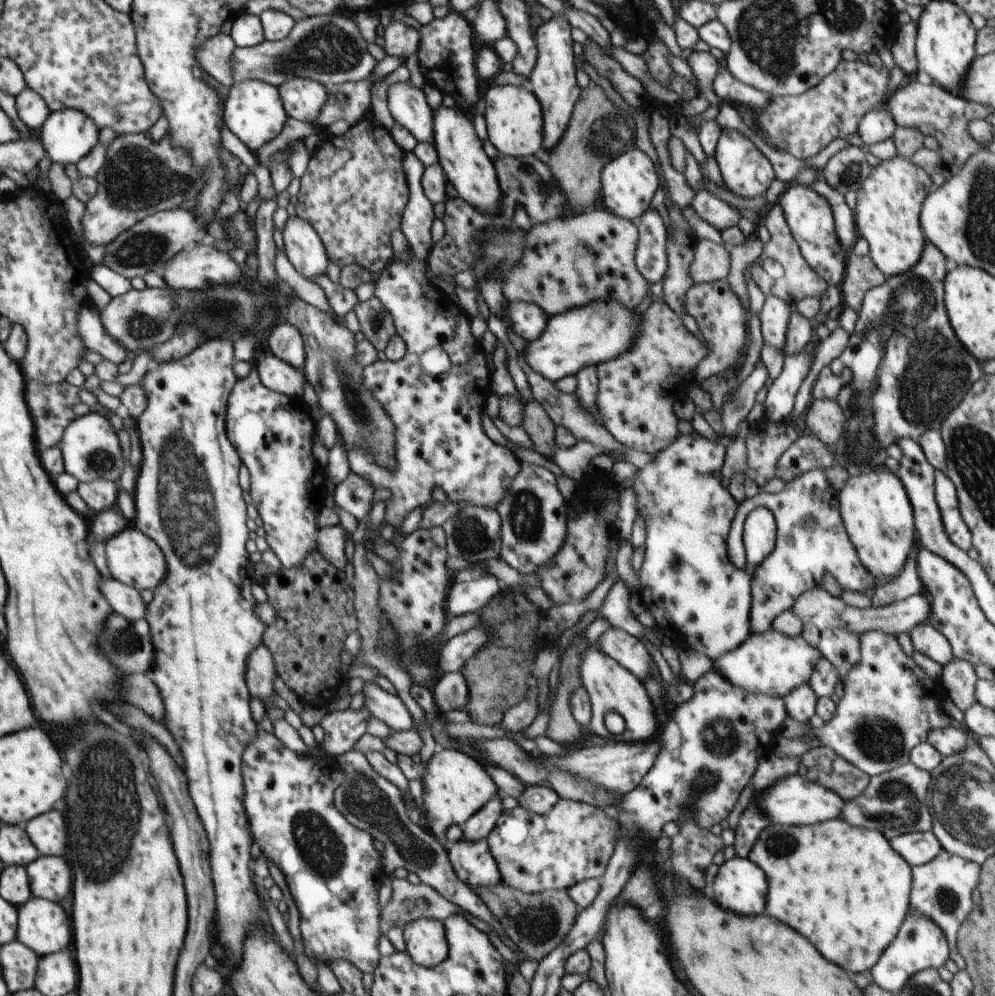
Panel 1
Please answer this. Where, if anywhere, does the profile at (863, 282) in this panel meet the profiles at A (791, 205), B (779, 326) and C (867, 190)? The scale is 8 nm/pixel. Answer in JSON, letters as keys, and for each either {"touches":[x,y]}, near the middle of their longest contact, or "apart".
{"A":{"touches":[845,267]},"B":"apart","C":{"touches":[876,266]}}

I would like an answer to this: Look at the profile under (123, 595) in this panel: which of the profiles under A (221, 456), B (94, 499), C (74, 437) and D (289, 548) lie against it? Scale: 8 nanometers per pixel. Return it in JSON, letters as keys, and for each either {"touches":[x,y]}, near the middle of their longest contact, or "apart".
{"A":{"touches":[146,611]},"B":"apart","C":"apart","D":"apart"}

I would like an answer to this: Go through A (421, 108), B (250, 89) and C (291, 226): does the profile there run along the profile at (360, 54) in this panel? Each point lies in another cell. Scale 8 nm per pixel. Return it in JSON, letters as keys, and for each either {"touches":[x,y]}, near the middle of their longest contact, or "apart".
{"A":"apart","B":{"touches":[250,79]},"C":"apart"}

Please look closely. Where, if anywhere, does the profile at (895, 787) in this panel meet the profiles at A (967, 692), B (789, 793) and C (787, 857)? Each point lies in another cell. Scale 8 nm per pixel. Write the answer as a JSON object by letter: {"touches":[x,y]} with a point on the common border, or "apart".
{"A":"apart","B":{"touches":[841,810]},"C":{"touches":[865,827]}}

